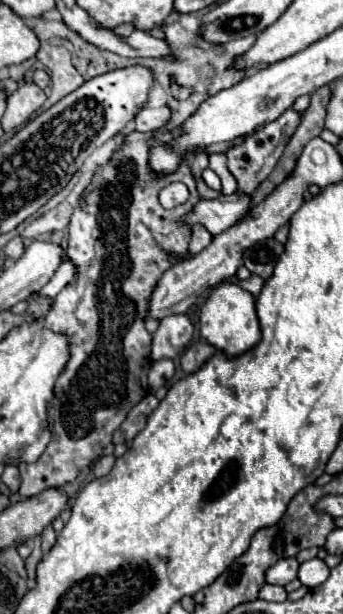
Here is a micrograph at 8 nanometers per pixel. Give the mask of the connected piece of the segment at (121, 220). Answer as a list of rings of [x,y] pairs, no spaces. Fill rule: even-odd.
[[[133,134],[125,136],[125,144],[111,156],[111,160],[101,166],[91,186],[87,188],[81,204],[73,212],[69,224],[69,248],[67,258],[77,268],[75,278],[55,296],[55,304],[47,314],[45,326],[57,332],[69,334],[71,340],[71,360],[61,372],[55,384],[55,402],[49,408],[53,432],[57,440],[51,440],[43,456],[33,464],[19,464],[21,470],[21,488],[19,494],[23,498],[37,496],[47,488],[63,488],[73,482],[81,468],[89,466],[93,458],[97,458],[103,448],[111,442],[113,432],[127,418],[129,410],[147,396],[147,372],[151,366],[151,334],[145,328],[145,318],[149,314],[149,298],[163,276],[165,270],[173,268],[183,254],[187,254],[187,246],[191,240],[191,228],[183,222],[183,218],[193,210],[199,202],[197,186],[191,176],[189,162],[183,162],[173,174],[165,178],[155,178],[147,168],[149,148],[155,144],[151,134]],[[169,182],[183,182],[189,188],[189,200],[183,206],[173,210],[165,210],[159,204],[159,190]]]

